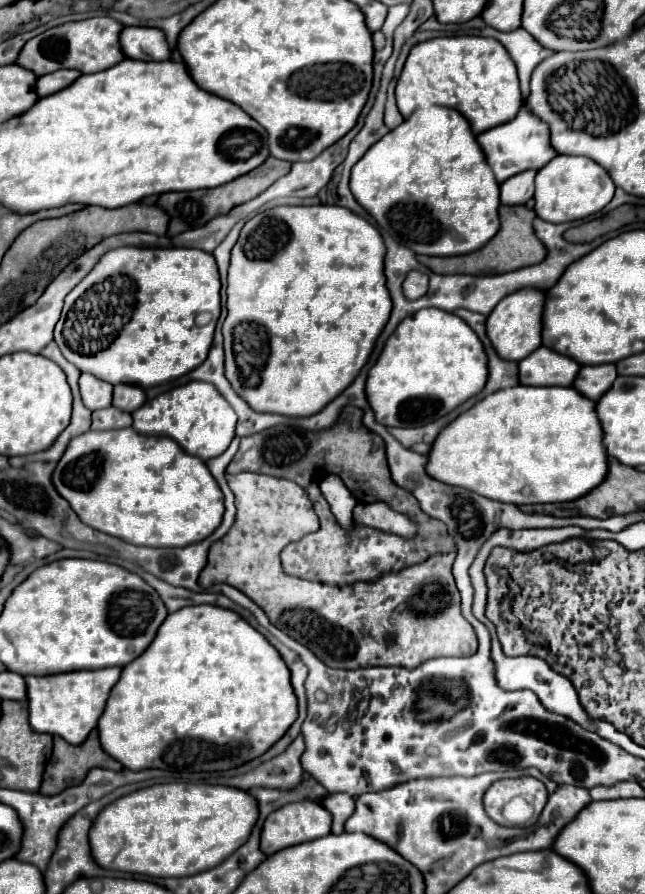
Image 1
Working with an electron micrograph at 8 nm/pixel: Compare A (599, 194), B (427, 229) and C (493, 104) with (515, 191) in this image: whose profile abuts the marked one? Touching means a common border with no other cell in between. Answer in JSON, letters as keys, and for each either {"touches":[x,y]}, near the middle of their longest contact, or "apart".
{"A":{"touches":[534,184]},"B":{"touches":[499,193]},"C":"apart"}

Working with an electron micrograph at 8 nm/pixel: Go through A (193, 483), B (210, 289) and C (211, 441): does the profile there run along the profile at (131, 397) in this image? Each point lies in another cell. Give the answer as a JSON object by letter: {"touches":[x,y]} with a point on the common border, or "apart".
{"A":"apart","B":{"touches":[130,384]},"C":{"touches":[139,407]}}

